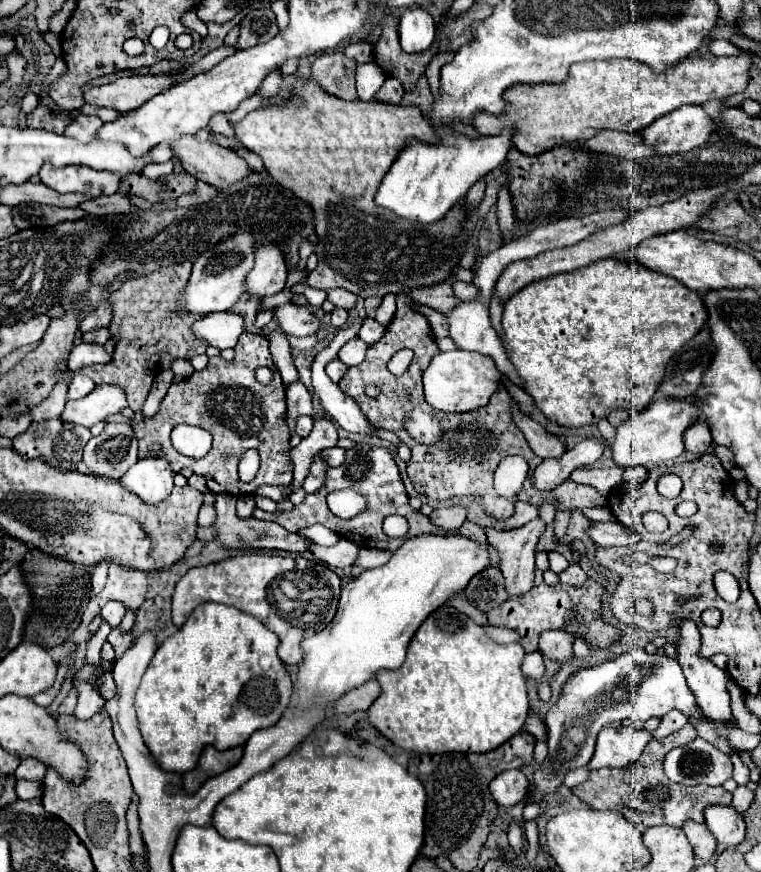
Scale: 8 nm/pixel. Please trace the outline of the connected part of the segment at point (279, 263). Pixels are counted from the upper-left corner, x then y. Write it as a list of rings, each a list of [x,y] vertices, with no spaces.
[[[275,244],[257,248],[255,266],[247,278],[247,296],[265,298],[281,292],[287,282],[287,268],[283,252]]]

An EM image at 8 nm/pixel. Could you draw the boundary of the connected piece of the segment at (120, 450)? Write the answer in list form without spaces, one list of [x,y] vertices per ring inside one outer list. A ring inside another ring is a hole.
[[[109,422],[105,430],[99,436],[93,436],[87,446],[83,448],[83,462],[87,468],[97,474],[97,476],[107,476],[107,478],[121,478],[135,462],[137,462],[137,438],[133,434],[131,426]]]

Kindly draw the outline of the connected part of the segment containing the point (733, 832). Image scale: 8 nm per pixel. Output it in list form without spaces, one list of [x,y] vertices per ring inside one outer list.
[[[731,804],[707,806],[705,808],[705,824],[715,834],[719,846],[725,846],[725,848],[737,846],[745,838],[745,820]]]

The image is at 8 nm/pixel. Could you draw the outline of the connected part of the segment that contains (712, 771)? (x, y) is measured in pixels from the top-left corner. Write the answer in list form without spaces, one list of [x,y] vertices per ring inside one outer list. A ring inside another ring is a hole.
[[[695,738],[681,748],[673,748],[663,764],[665,776],[679,784],[721,786],[731,778],[733,764],[729,754],[721,752],[703,738]]]

